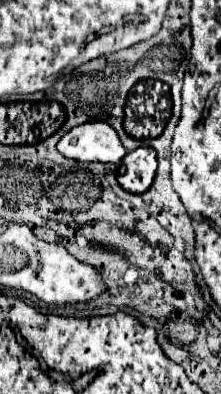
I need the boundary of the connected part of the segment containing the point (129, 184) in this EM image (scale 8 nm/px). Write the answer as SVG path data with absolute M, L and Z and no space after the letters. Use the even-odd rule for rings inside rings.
M139 147L123 157L117 169L119 185L129 193L145 193L155 177L157 159L151 147Z

